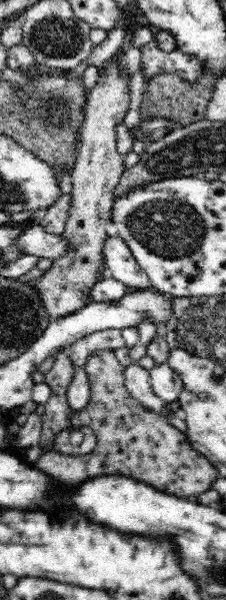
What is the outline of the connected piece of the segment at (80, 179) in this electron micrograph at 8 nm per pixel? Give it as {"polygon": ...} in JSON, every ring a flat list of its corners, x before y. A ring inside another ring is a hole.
{"polygon":[[125,47,105,61,100,68,97,85,87,94,76,163,71,173,73,191,70,194,73,201,62,234,68,244,68,250,65,255,54,259,53,266,45,270,44,275,34,283,43,308,51,318,71,315,94,303,89,291,97,281,105,277,105,273,101,276,101,271,105,269,103,247,108,239,105,227,111,221,115,191,126,169,124,157,119,155,115,146,115,127,123,123,130,103,129,78,119,68,119,58,124,50]]}

